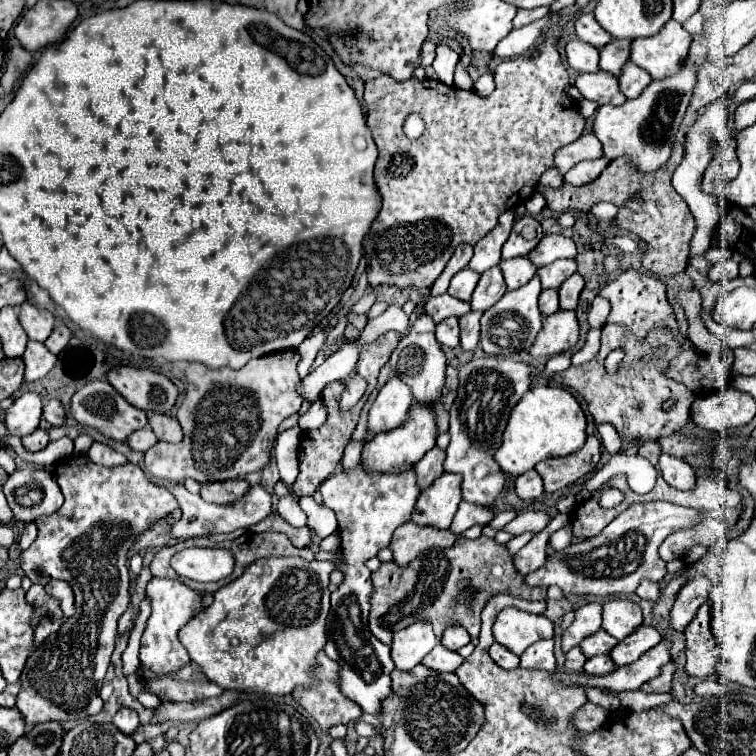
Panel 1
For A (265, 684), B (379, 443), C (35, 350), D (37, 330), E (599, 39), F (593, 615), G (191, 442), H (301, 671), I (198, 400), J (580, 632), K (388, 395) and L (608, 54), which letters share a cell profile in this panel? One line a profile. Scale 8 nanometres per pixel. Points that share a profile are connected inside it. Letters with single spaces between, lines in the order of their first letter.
A H
B
C
D
E
F J
G I
K
L

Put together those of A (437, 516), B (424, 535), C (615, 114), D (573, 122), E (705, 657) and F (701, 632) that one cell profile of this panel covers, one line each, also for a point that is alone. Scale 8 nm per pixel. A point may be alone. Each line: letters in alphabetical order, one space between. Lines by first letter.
A
B
C
D
E F

